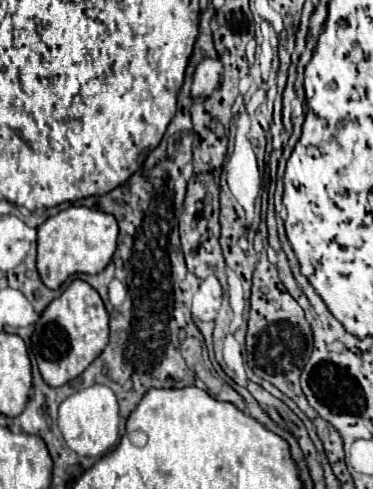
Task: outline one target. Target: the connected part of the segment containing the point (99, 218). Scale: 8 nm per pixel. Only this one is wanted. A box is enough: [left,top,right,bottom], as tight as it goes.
[38,207,118,289]

